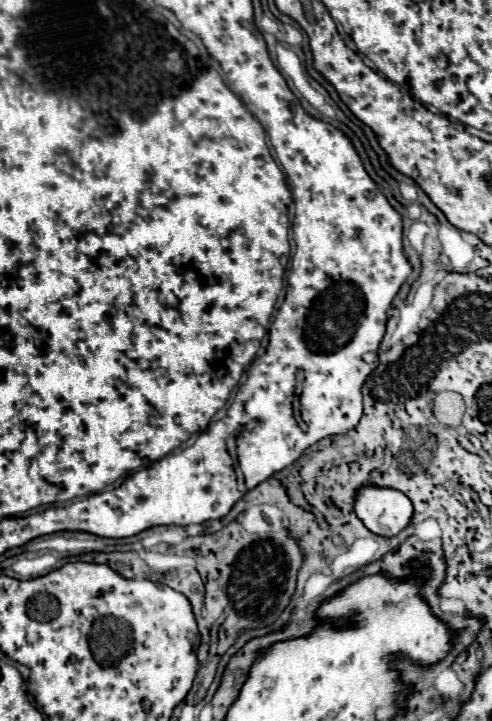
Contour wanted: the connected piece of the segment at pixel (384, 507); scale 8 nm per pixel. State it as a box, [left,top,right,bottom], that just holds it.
[355,485,413,537]

